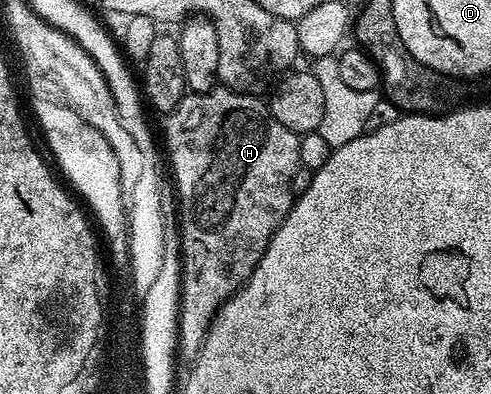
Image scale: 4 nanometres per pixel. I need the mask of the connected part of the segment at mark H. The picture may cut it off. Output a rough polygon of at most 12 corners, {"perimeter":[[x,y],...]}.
{"perimeter":[[253,94],[166,123],[178,347],[198,354],[292,206],[299,136]]}

